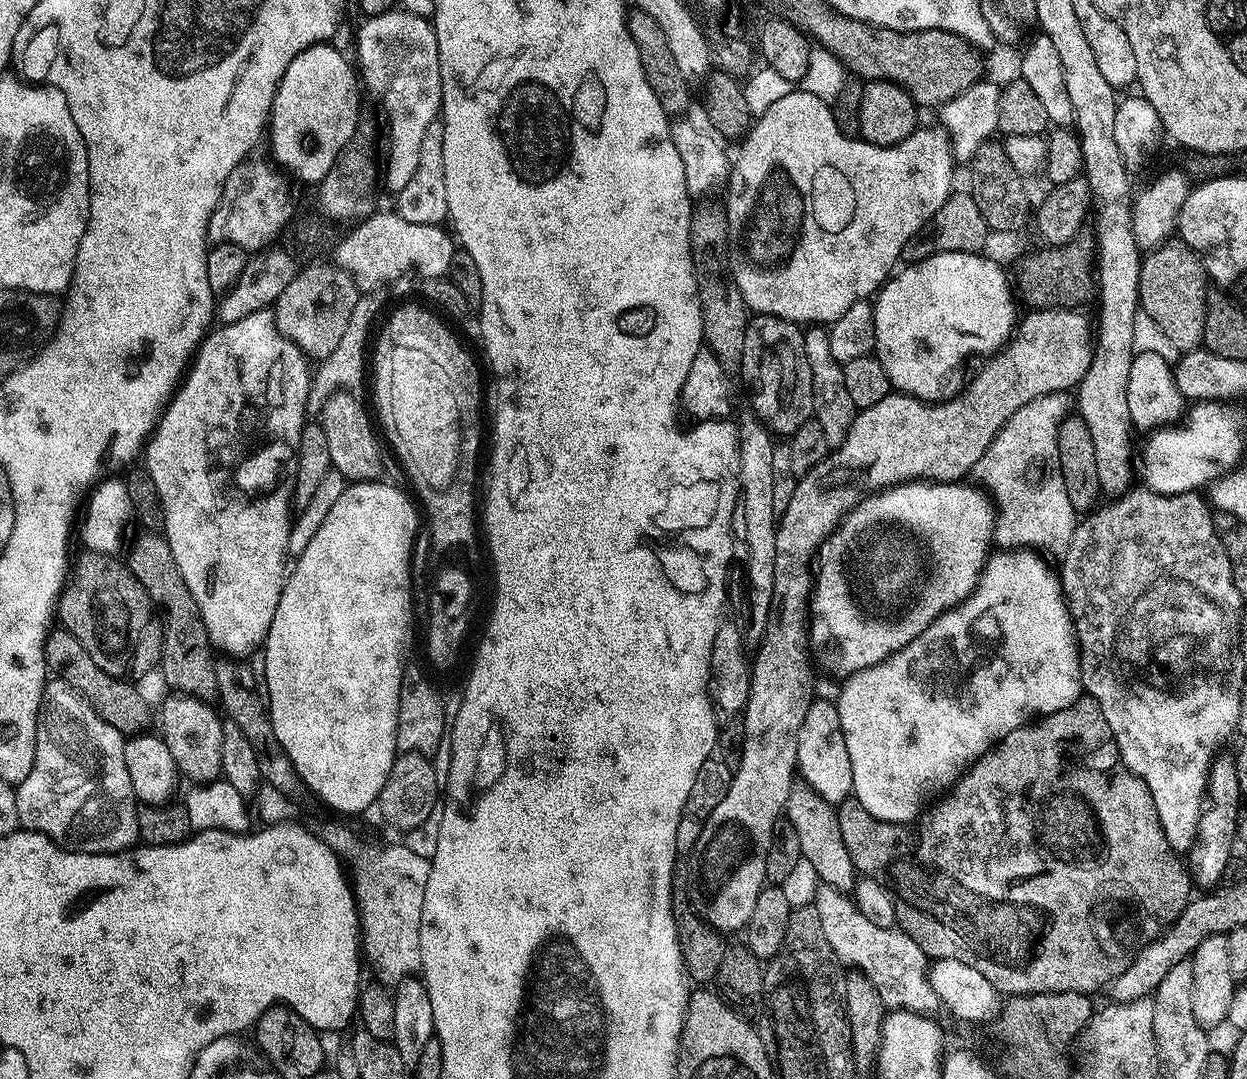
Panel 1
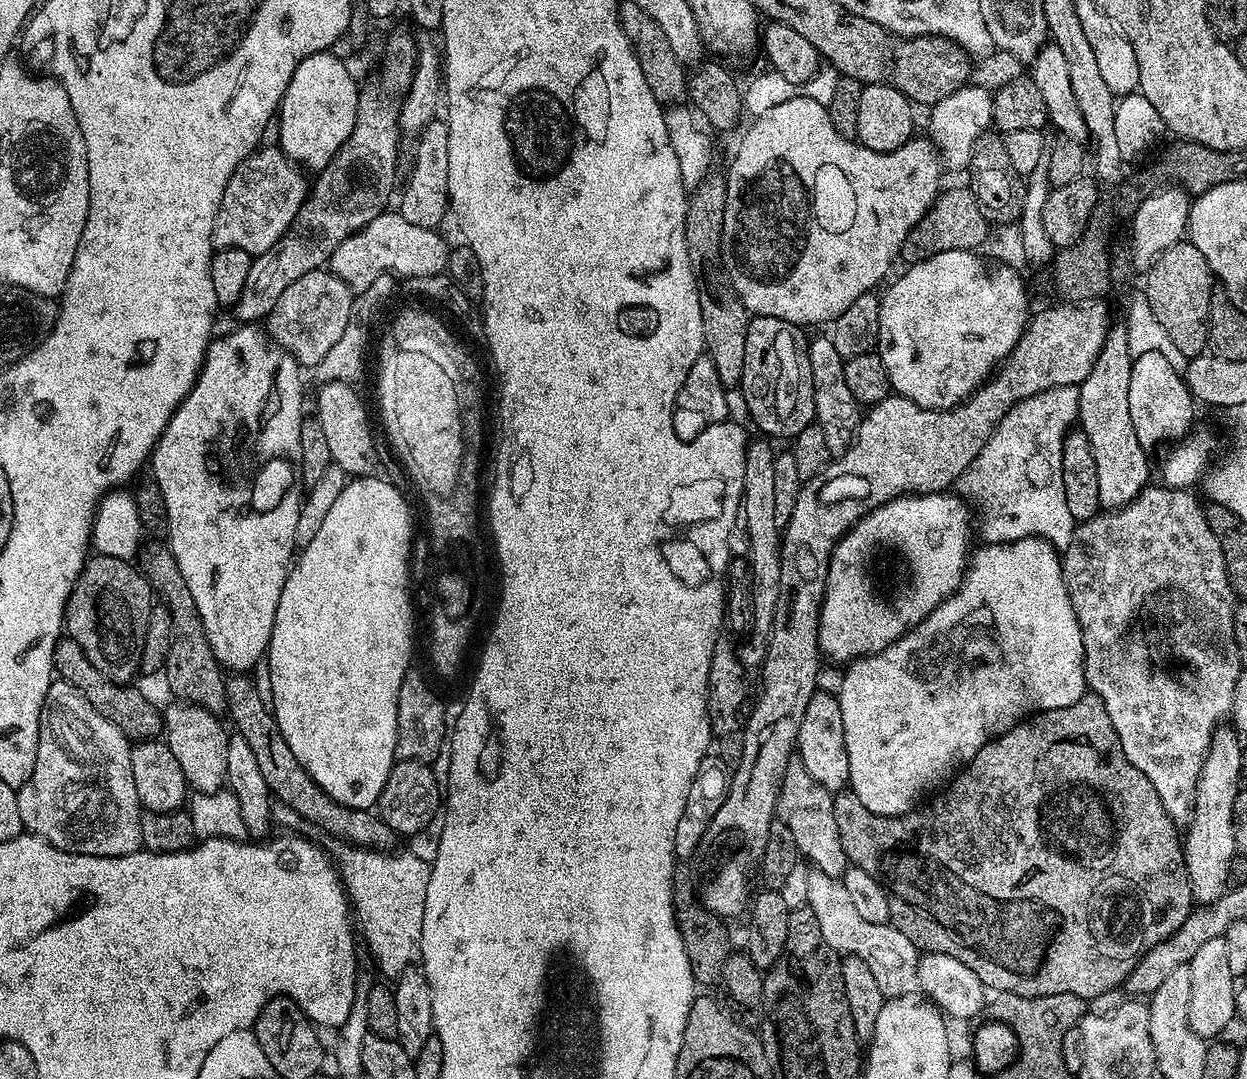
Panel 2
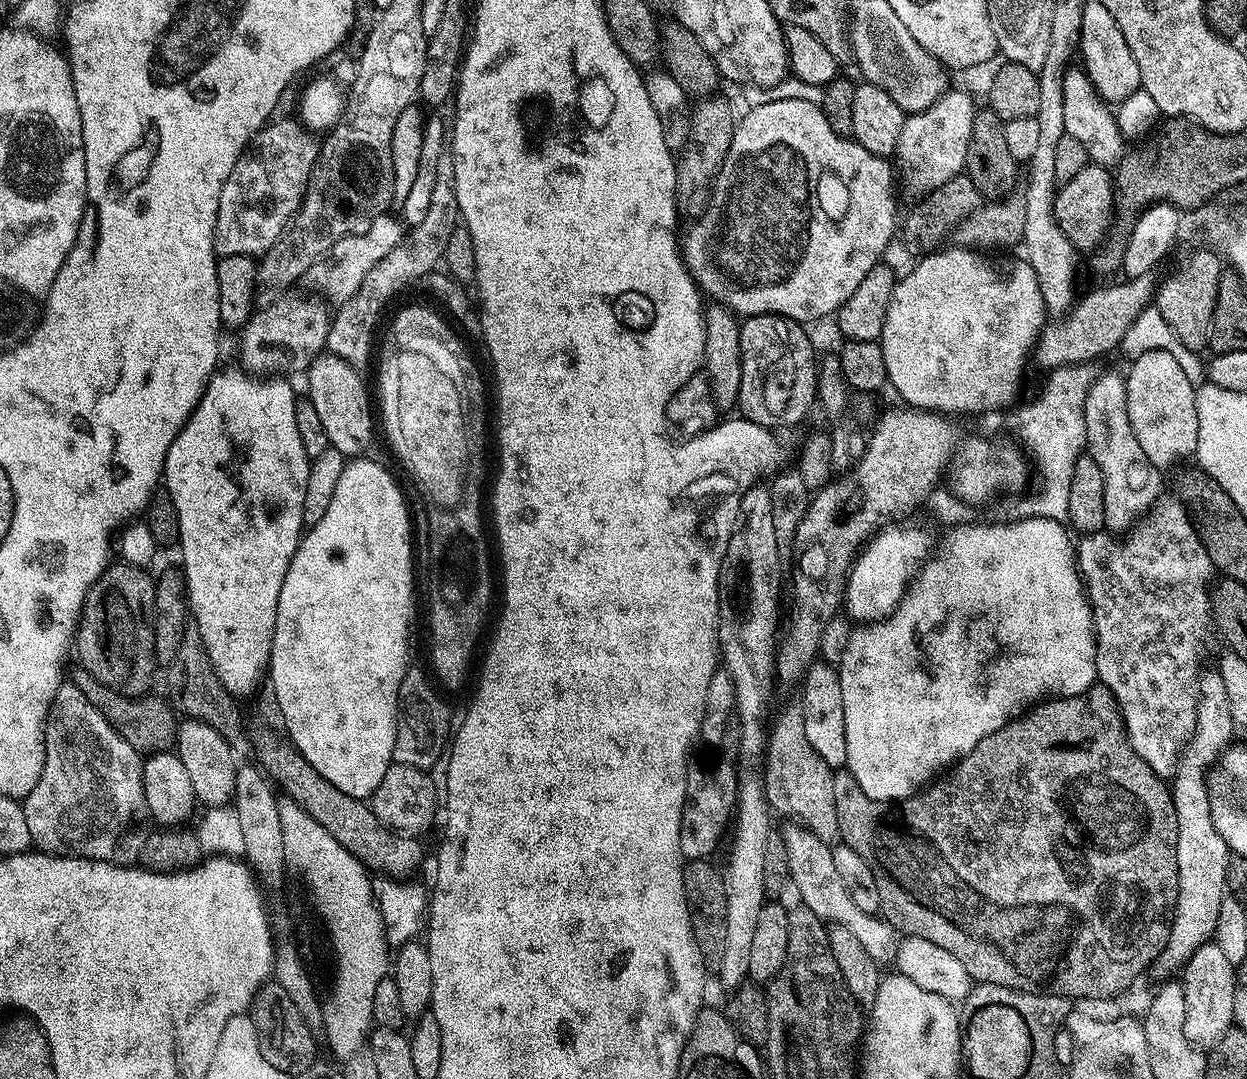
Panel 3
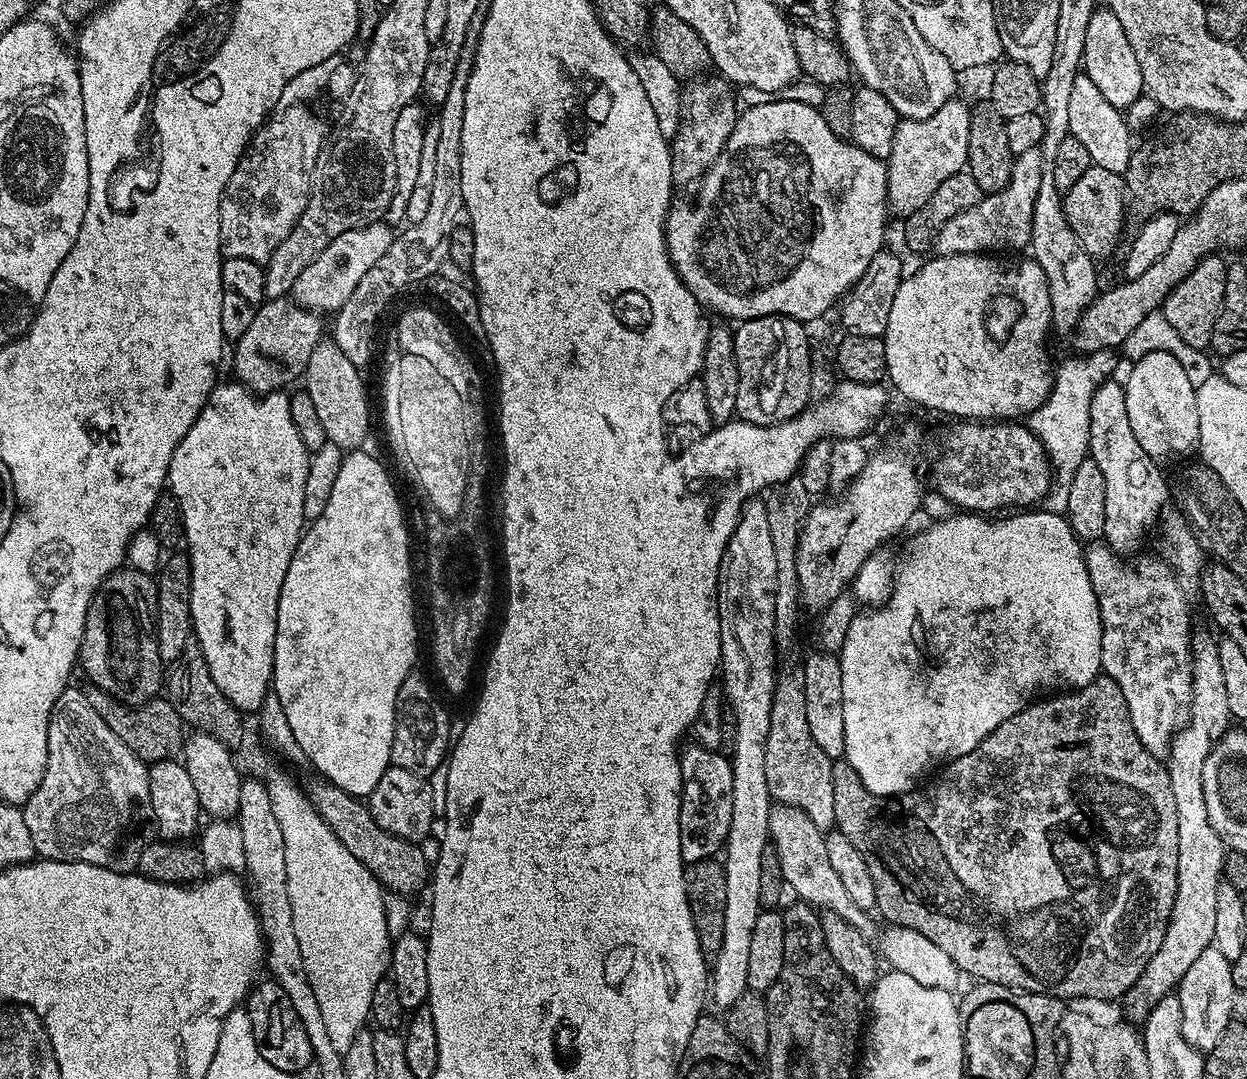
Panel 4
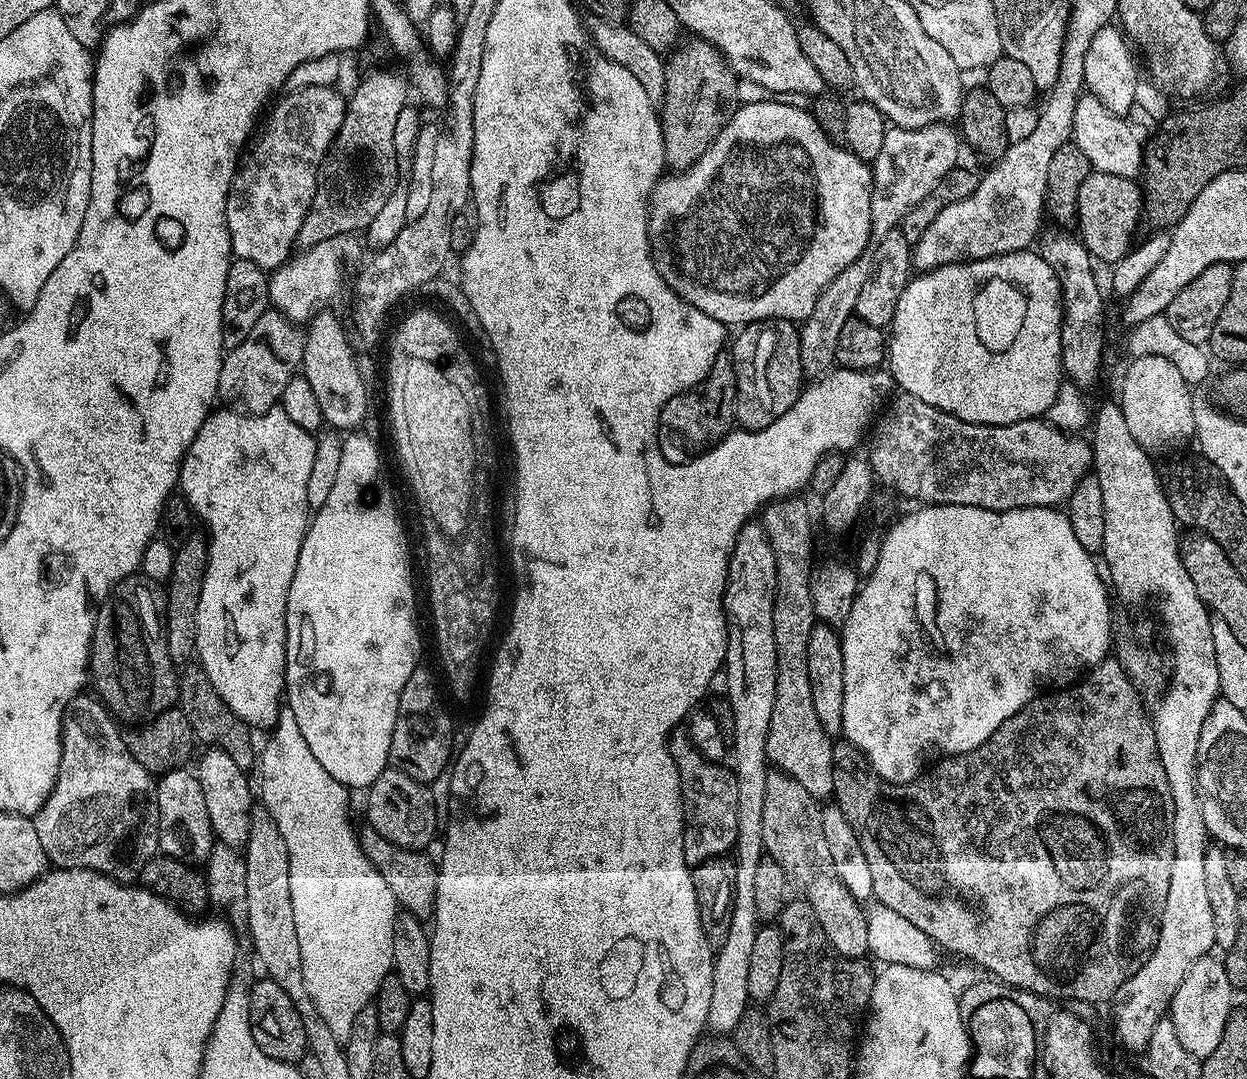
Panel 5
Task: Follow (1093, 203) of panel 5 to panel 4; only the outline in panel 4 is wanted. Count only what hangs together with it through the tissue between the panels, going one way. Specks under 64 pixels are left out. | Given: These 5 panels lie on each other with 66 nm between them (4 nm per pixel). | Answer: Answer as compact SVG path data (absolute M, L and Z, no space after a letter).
M1089 166L1086 174L1082 174L1082 178L1078 178L1078 182L1063 193L1062 203L1066 222L1074 232L1074 238L1082 242L1092 257L1108 256L1115 250L1120 231L1126 228L1126 197L1121 173Z

